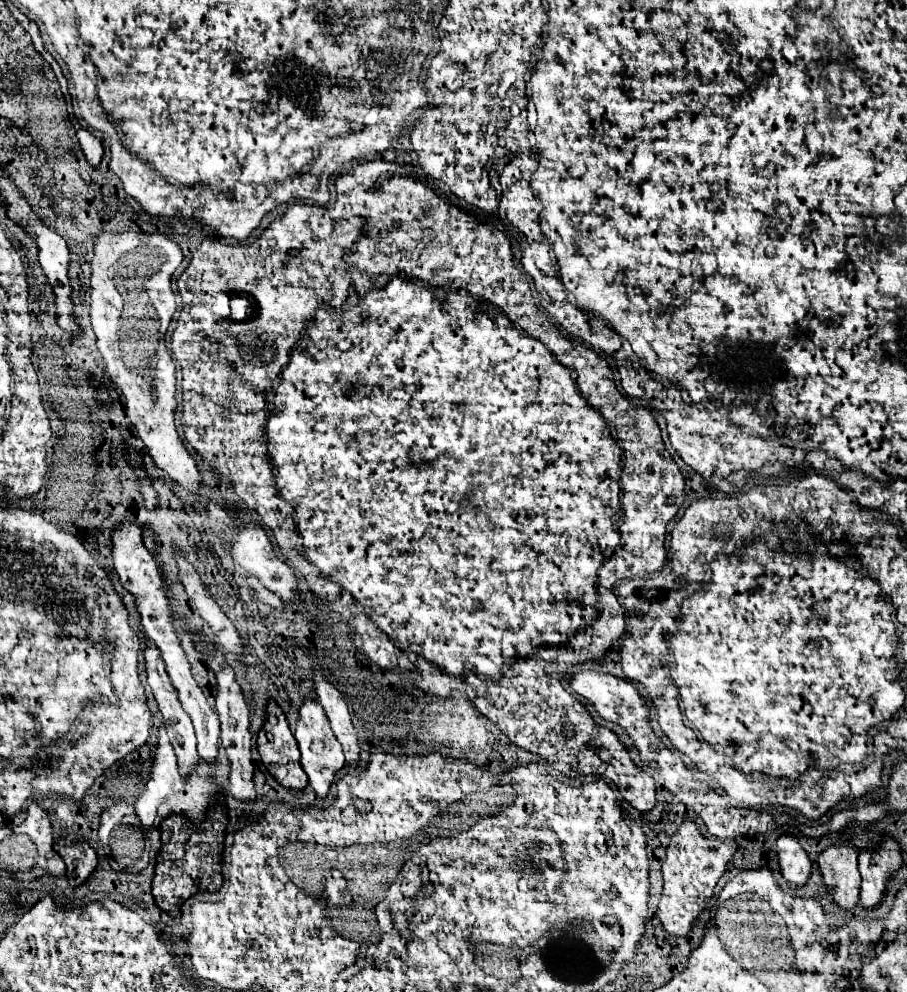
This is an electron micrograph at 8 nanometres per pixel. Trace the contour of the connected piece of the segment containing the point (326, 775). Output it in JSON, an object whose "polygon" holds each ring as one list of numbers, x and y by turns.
{"polygon":[[307,699,307,701,301,703,297,729,295,729,295,739,297,739,299,751,301,751,301,765,307,773,307,777,309,777,309,783,311,783,313,791,317,795,325,797,329,793,329,785,331,785,335,773,345,765,345,757,343,757,341,743,333,735,333,731,329,727,329,719,327,719,323,707,317,703,317,699]]}

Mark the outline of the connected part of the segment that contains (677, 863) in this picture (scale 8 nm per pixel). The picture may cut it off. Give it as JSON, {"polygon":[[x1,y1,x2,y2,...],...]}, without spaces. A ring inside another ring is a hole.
{"polygon":[[687,819,681,823,679,831,671,837,667,847,667,859,663,863,663,893,658,904,658,917,667,933,674,936,687,936,691,923,701,915,707,907,709,899,713,897,713,887,717,885,719,877,727,869,729,859,737,851,736,844,723,845,711,843,707,837,699,833,695,821]]}

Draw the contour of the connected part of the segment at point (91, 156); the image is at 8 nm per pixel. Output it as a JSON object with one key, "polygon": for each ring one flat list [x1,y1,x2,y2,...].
{"polygon":[[77,129,77,139,79,139,81,151,83,151,85,159,91,163,91,167,99,167,101,157,103,157,103,145,101,145,101,141,93,133,89,133,85,129]]}

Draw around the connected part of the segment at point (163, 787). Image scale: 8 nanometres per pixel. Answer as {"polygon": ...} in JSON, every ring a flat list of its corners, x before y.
{"polygon":[[175,757,173,761,165,759,165,761,153,763,149,781,145,783,141,797,135,801,135,813,139,815,143,829,153,827,153,819,157,815,159,803,163,803,167,795,173,795,181,789,183,789,183,777,177,771]]}

